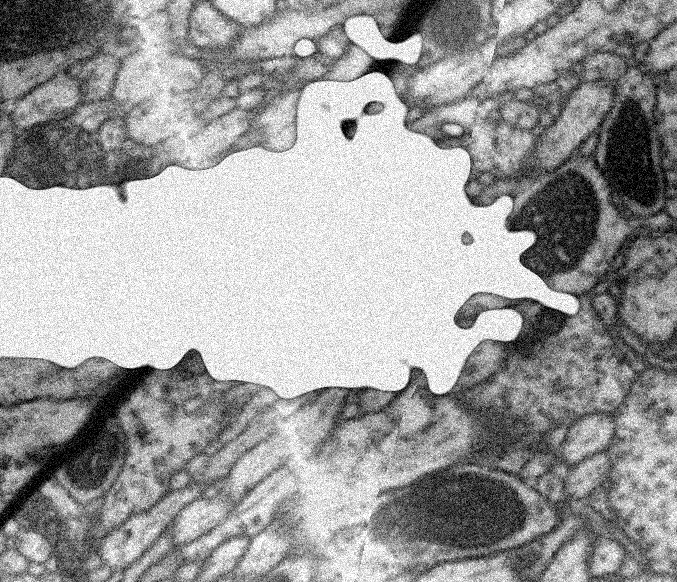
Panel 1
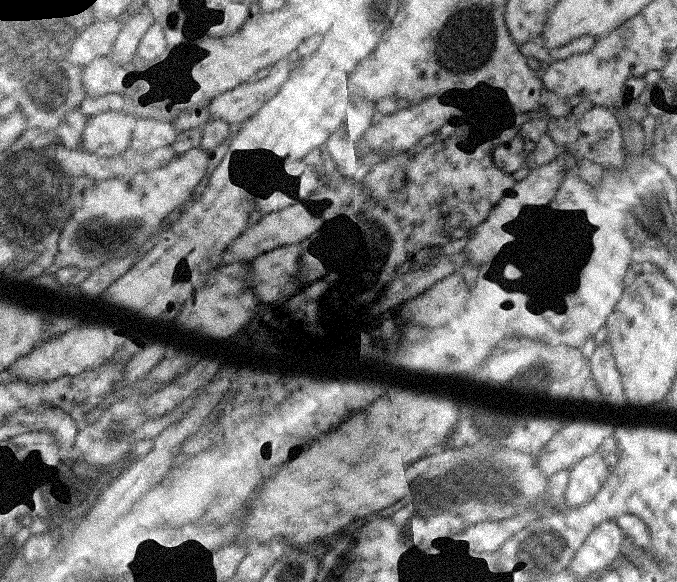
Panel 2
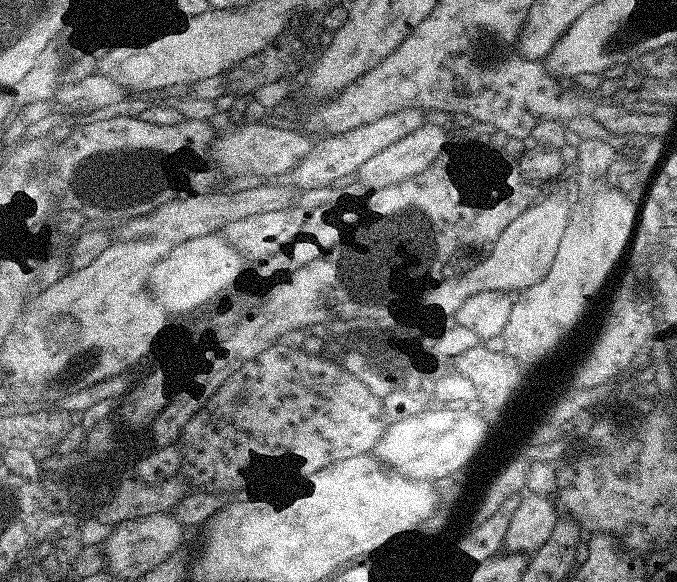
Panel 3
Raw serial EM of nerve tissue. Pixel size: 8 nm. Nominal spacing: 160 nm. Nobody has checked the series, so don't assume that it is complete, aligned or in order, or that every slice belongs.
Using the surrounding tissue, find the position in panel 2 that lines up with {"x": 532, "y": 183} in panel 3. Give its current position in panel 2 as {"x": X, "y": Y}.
{"x": 498, "y": 179}

